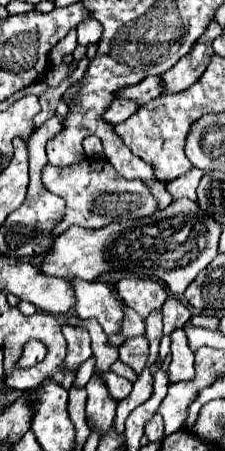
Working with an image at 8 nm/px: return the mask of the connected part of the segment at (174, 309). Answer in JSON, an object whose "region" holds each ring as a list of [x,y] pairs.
{"region":[[[167,298],[167,302],[163,304],[163,330],[165,330],[165,336],[171,334],[171,330],[175,328],[183,328],[187,318],[191,318],[191,312],[175,298]]]}

